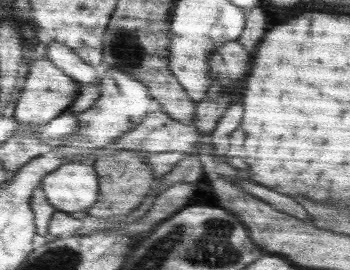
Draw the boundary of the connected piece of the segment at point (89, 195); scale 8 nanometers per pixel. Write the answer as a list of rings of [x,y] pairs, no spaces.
[[[70,161],[48,174],[41,186],[56,211],[72,214],[95,205],[98,180],[91,161]]]

